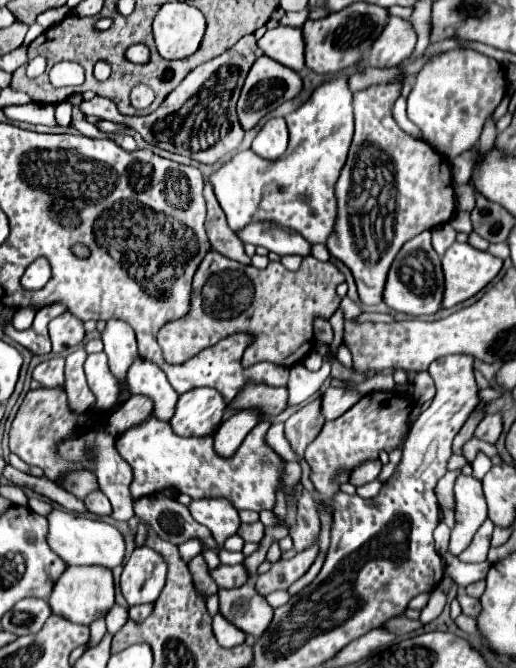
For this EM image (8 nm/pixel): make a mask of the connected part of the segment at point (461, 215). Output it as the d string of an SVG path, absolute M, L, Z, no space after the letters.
M456 210L454 212L454 216L452 216L452 220L448 222L454 230L458 230L458 232L466 232L466 234L470 234L473 231L472 222L470 222L470 212L464 212L464 210Z

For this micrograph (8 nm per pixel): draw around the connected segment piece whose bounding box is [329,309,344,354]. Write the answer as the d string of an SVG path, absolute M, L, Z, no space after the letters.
M338 309L334 315L329 319L329 322L334 331L334 338L332 341L332 354L334 354L334 350L336 350L336 346L341 344L343 337L343 328L344 328L344 317L343 311Z

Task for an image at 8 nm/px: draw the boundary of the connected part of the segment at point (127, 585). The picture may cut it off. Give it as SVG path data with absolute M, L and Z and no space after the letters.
M136 546L124 566L120 588L130 606L154 602L160 596L168 574L166 560L148 546Z

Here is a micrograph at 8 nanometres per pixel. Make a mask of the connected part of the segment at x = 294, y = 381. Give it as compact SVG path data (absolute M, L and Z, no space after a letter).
M296 364L290 370L290 380L288 380L288 404L298 406L312 398L319 392L319 389L330 374L330 364L324 364L318 372L308 372L304 364Z

